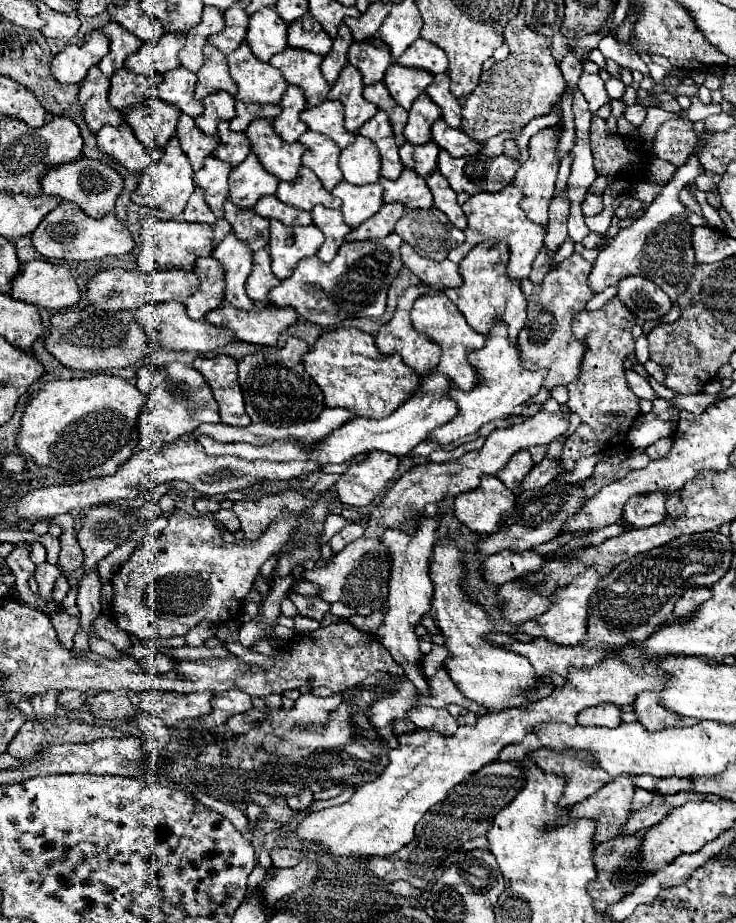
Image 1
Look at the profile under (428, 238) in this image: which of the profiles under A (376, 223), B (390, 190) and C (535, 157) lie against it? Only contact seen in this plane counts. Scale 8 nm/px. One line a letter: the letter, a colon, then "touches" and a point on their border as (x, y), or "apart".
A: touches (398, 219)
B: touches (419, 209)
C: apart

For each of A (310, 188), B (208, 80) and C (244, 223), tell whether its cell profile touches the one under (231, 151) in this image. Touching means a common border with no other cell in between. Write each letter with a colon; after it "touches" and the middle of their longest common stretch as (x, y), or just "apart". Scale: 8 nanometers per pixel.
A: apart
B: apart
C: apart

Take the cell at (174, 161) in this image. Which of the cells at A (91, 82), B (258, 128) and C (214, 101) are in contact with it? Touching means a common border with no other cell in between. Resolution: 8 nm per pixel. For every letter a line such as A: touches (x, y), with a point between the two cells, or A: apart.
A: apart
B: apart
C: apart

